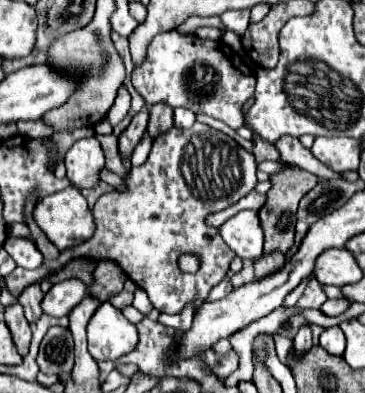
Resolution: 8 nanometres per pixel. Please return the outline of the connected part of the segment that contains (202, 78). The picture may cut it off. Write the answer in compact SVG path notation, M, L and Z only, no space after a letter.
M170 31L152 39L144 65L132 73L132 85L148 105L162 101L170 107L190 107L194 113L212 115L236 129L236 113L254 95L256 77L226 43Z

